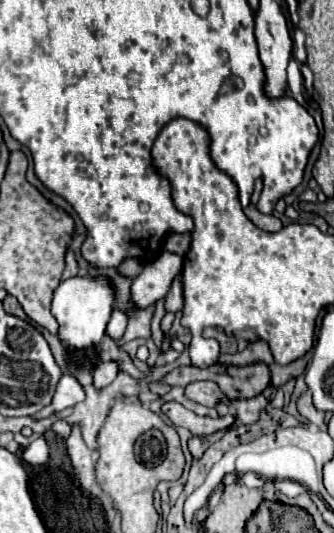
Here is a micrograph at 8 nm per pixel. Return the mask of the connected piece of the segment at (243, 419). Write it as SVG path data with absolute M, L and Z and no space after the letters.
M261 394L261 396L249 398L249 400L231 400L231 404L233 404L233 408L237 408L235 424L233 424L233 428L237 428L241 424L255 424L255 422L259 422L261 414L267 410L269 400Z

